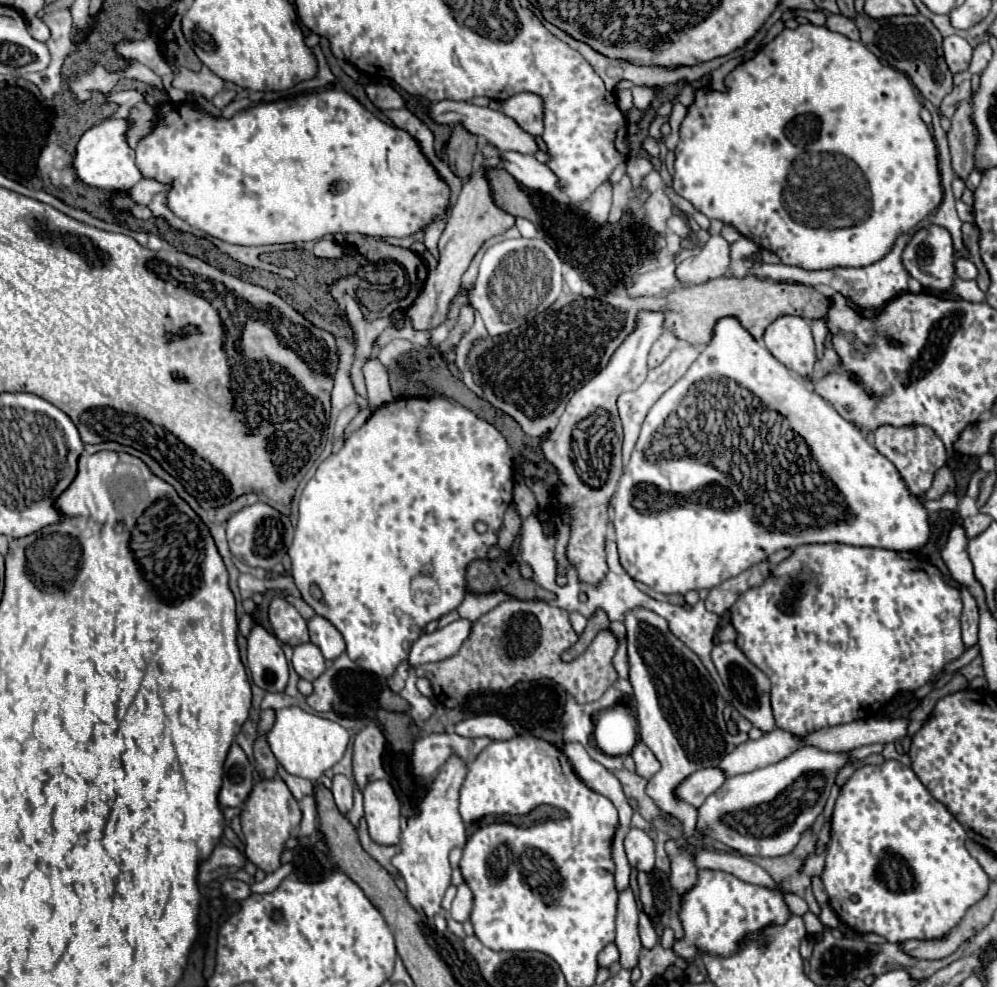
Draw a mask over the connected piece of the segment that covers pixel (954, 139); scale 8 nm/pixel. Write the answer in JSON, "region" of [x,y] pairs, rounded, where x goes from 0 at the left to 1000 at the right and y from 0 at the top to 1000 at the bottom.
{"region":[[[963,103],[957,120],[953,122],[953,154],[955,154],[955,170],[959,178],[965,182],[977,170],[977,152],[981,148],[981,132],[975,122],[975,107],[971,103]]]}

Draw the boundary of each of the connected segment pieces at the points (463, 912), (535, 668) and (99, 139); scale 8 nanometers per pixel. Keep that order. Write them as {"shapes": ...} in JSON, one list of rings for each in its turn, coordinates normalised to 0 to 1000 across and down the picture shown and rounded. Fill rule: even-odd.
{"shapes":[[[[461,896],[459,898],[459,906],[457,906],[457,910],[453,914],[453,920],[451,920],[453,930],[459,932],[459,934],[469,932],[471,930],[471,922],[473,922],[473,912],[475,912],[473,902],[467,896]]],[[[508,608],[475,630],[471,646],[463,652],[457,665],[423,673],[417,677],[417,683],[427,685],[433,691],[437,707],[449,717],[461,715],[467,705],[477,699],[508,701],[520,691],[536,691],[544,687],[556,691],[580,713],[588,713],[600,709],[620,689],[614,675],[620,648],[612,638],[602,638],[584,665],[576,671],[566,671],[564,661],[574,657],[578,648],[580,642],[574,638],[568,618],[554,616],[544,608]],[[485,636],[499,638],[497,652],[491,657],[485,657]]],[[[108,120],[82,136],[76,148],[74,172],[86,186],[102,193],[130,193],[136,184],[142,182],[142,174],[134,164],[136,156],[126,142],[126,134],[130,130],[132,130],[130,120]]]]}

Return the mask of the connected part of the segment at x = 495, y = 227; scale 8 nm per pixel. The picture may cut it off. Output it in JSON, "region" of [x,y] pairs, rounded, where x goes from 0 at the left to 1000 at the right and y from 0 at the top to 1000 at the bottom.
{"region":[[[483,146],[481,148],[481,158],[483,158],[483,166],[465,184],[463,195],[461,195],[457,207],[453,209],[451,221],[449,221],[447,231],[443,235],[443,241],[439,245],[439,255],[441,255],[439,270],[431,276],[423,296],[419,298],[419,302],[415,304],[415,308],[407,316],[407,320],[411,322],[415,334],[435,334],[437,330],[447,326],[451,306],[461,296],[463,280],[469,274],[469,270],[471,270],[473,261],[477,259],[477,255],[481,253],[481,249],[487,243],[491,243],[495,239],[502,239],[502,237],[506,237],[508,233],[512,233],[516,229],[516,219],[508,217],[502,209],[497,209],[495,197],[493,197],[493,190],[491,190],[491,184],[489,184],[489,172],[504,168],[504,156],[497,148]]]}

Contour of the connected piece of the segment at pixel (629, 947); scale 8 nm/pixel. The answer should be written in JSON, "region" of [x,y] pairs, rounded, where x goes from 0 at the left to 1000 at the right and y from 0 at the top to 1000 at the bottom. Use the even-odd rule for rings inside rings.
{"region":[[[626,902],[620,910],[618,928],[618,958],[622,963],[622,979],[634,983],[642,973],[642,948],[640,948],[640,918],[634,902]]]}

